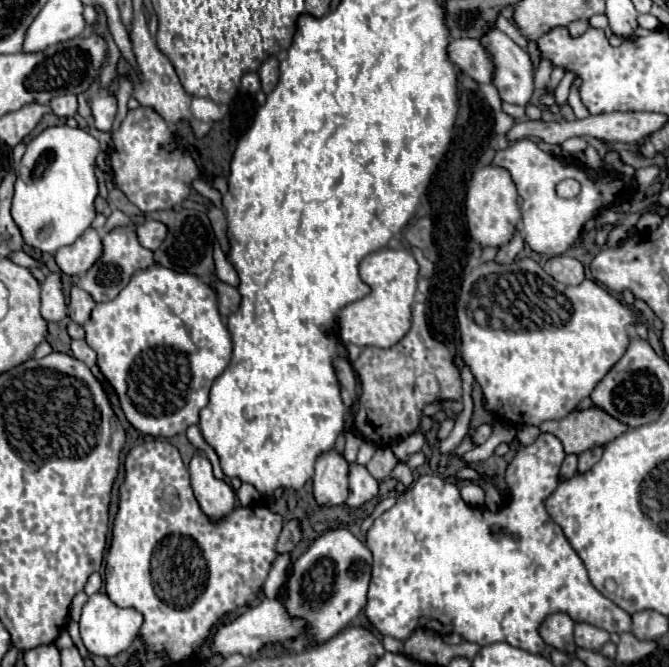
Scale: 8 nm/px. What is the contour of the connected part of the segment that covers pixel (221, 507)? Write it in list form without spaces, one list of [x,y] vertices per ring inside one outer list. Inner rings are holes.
[[[194,456],[192,458],[190,478],[192,478],[194,496],[196,496],[202,512],[210,520],[220,522],[236,508],[234,490],[224,480],[214,478],[208,458],[204,458],[204,456]]]

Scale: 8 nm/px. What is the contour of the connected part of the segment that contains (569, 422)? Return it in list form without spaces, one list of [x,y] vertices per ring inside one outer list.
[[[592,406],[584,412],[570,412],[562,420],[544,422],[540,430],[554,434],[562,442],[566,454],[582,454],[594,446],[610,444],[628,428],[608,416],[604,410]]]

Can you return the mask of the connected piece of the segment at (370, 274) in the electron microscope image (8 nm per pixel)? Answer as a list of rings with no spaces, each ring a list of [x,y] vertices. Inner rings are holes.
[[[382,248],[368,254],[360,262],[360,276],[372,288],[372,292],[366,298],[352,302],[340,310],[338,338],[346,346],[394,346],[394,342],[398,342],[398,338],[402,338],[402,334],[410,330],[410,314],[418,282],[418,262],[408,250]]]

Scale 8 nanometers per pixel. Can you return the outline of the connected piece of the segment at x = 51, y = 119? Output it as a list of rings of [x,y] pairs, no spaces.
[[[46,114],[42,120],[40,120],[40,124],[34,128],[34,132],[28,136],[28,140],[32,140],[34,136],[38,136],[42,130],[46,130],[46,128],[50,128],[50,126],[58,126],[58,124],[64,124],[66,120],[64,118],[58,118],[56,114]]]

